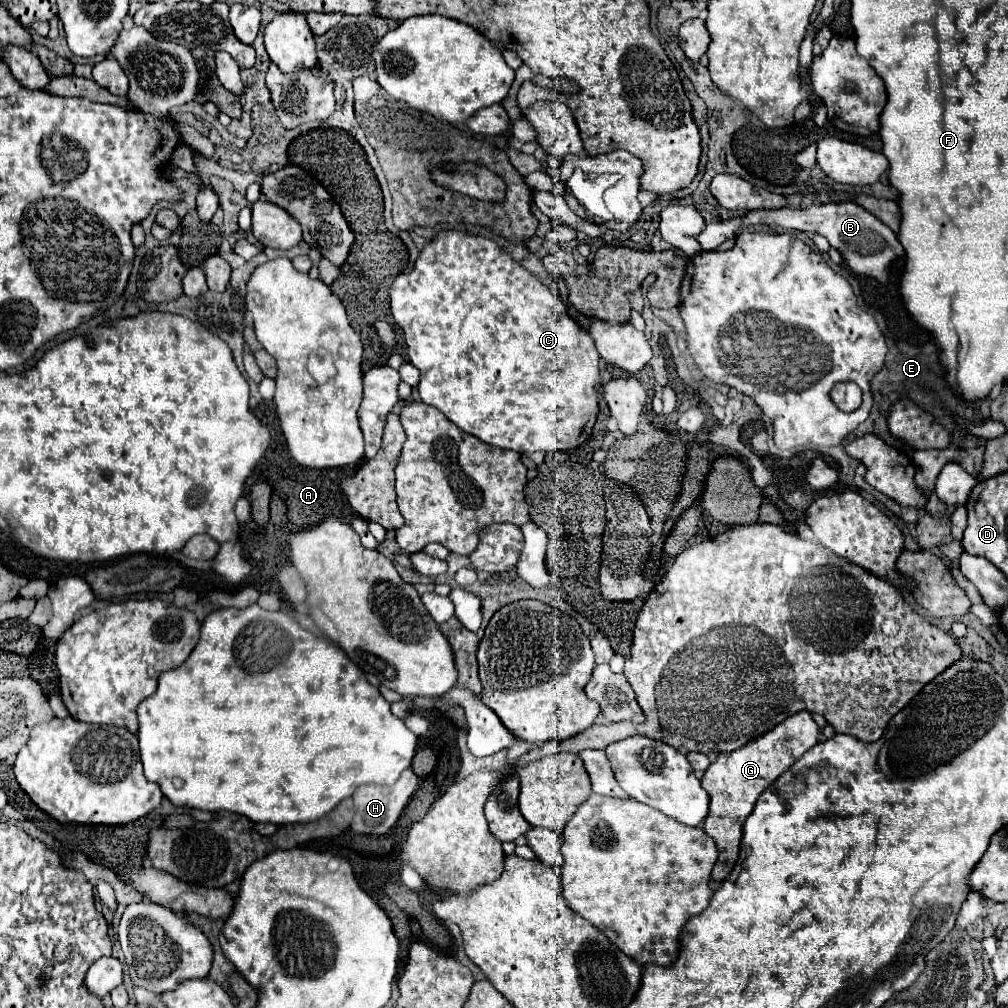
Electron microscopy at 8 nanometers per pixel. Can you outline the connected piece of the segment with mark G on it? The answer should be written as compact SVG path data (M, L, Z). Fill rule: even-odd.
M803 711L791 715L783 723L779 723L769 733L761 735L759 739L735 749L733 753L719 753L717 761L709 765L707 773L701 779L703 789L709 793L709 815L703 821L703 831L717 843L719 859L711 871L713 881L723 881L739 855L739 841L741 841L741 827L759 795L775 783L775 779L785 773L807 749L811 749L819 741L819 727L813 717Z

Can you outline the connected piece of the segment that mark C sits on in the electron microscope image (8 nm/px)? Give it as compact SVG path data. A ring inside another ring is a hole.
M439 231L437 237L431 239L419 253L413 271L398 275L391 285L393 319L403 329L409 363L413 363L421 371L421 381L417 387L421 401L439 409L461 431L481 439L487 445L526 454L537 466L543 463L546 453L568 451L585 443L589 435L583 435L583 429L589 421L597 421L599 413L599 353L595 351L595 343L587 335L587 331L569 315L569 305L571 303L563 303L537 275L529 273L523 265L519 265L507 249L503 249L489 237L473 235L467 231Z

